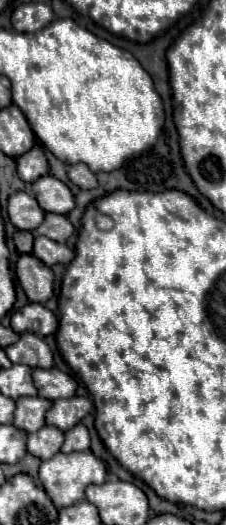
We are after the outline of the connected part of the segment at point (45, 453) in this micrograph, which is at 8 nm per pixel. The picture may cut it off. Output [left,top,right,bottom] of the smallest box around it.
[27,426,63,460]

